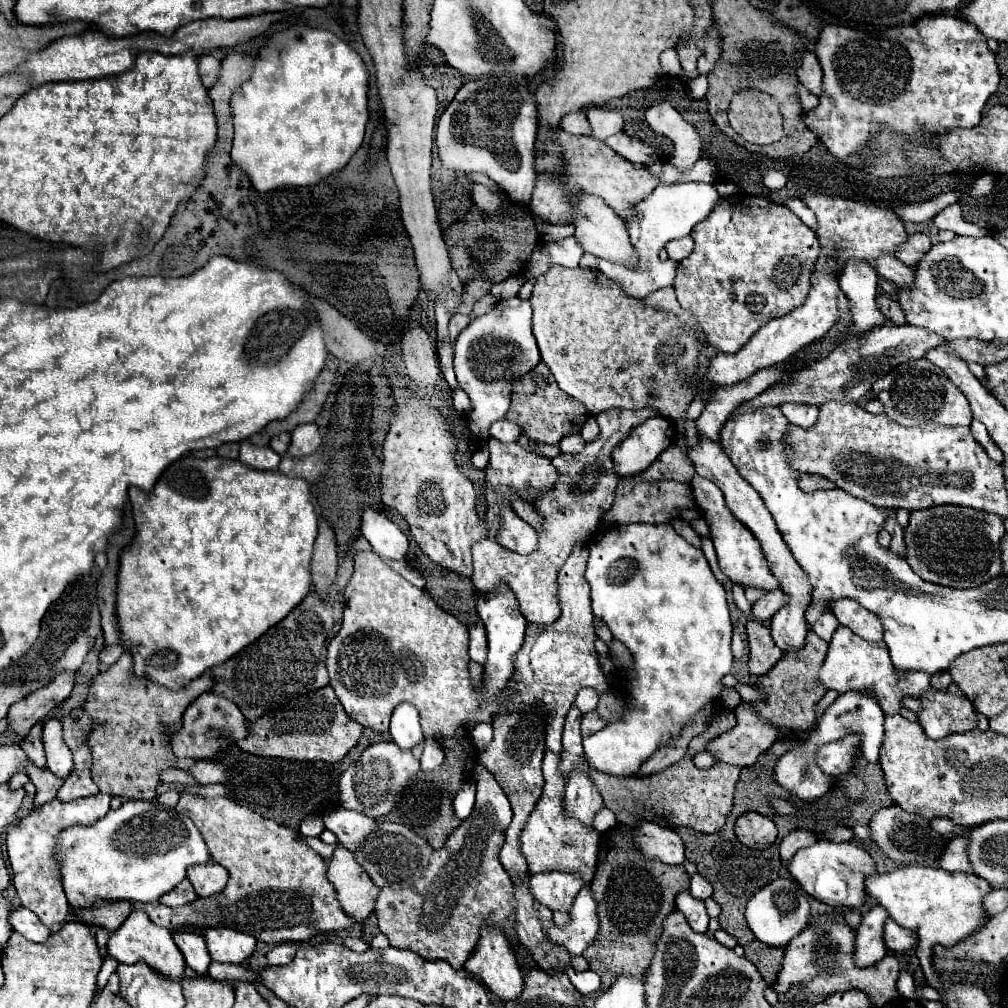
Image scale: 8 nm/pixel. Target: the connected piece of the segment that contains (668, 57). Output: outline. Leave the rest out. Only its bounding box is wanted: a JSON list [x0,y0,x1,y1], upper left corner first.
[660,49,680,75]

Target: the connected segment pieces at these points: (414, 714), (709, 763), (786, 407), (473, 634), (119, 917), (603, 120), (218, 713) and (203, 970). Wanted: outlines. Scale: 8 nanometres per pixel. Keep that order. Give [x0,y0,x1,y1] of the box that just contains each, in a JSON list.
[[390,703,424,751],[692,751,718,769],[782,403,820,429],[470,621,488,665],[74,901,132,933],[586,107,622,141],[170,693,246,759],[174,933,210,975]]

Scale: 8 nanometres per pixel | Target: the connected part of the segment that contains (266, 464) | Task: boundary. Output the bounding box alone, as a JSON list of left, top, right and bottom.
[238,441,280,471]

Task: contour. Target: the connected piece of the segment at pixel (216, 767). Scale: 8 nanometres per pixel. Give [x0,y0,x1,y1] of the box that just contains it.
[188,761,226,785]

